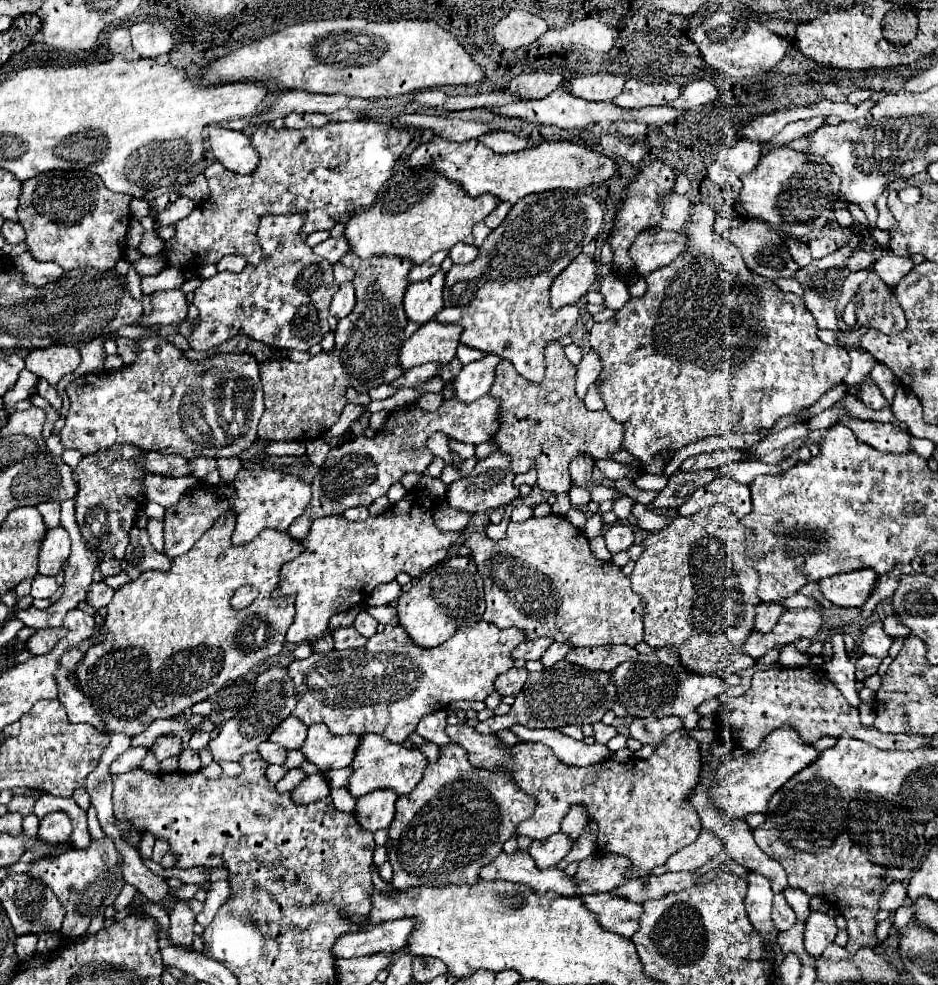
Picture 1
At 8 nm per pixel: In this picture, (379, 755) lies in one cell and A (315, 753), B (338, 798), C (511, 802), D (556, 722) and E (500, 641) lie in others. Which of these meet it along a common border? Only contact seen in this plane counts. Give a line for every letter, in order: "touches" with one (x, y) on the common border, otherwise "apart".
A: touches (355, 752)
B: touches (352, 794)
C: touches (418, 781)
D: apart
E: touches (382, 736)

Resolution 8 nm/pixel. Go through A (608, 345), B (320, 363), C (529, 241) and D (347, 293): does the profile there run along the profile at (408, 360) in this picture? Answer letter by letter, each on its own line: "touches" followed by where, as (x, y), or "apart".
A: apart
B: touches (399, 351)
C: touches (452, 322)
D: apart

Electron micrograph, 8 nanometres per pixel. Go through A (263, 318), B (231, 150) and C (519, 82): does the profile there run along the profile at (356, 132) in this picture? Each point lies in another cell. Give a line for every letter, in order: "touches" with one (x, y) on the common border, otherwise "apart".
A: touches (275, 214)
B: touches (240, 173)
C: apart

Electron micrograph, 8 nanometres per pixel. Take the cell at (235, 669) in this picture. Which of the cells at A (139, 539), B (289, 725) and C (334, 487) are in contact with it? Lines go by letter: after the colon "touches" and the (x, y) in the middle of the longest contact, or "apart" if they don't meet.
A: touches (154, 570)
B: apart
C: touches (293, 536)

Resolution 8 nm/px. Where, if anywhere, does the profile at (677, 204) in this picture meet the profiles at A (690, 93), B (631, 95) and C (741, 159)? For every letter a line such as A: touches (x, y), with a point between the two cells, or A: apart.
A: apart
B: apart
C: apart

